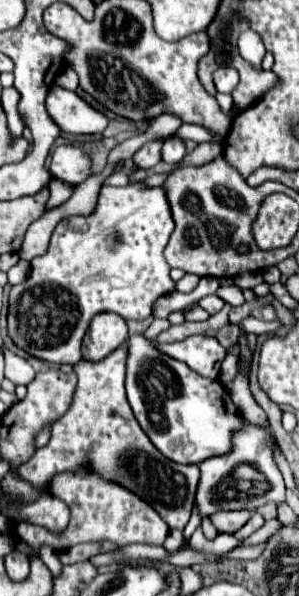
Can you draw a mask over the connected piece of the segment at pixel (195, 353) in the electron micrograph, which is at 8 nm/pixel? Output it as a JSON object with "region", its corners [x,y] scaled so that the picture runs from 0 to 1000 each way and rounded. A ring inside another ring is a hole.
{"region":[[[645,562],[592,576],[518,576],[518,582],[545,596],[612,606],[639,622],[699,636],[732,633],[732,616],[759,592],[719,565],[692,562]]]}

